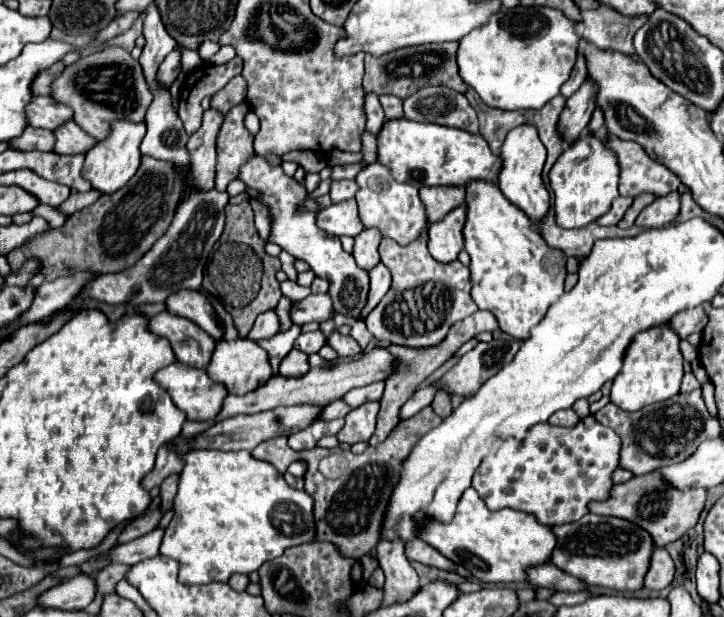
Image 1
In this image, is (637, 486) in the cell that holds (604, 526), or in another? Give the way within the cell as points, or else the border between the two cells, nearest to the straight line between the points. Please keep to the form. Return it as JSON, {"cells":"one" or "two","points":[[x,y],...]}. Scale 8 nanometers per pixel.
{"cells":"two","points":[[589,512],[606,517],[617,517],[634,523],[634,525],[641,527],[649,533],[649,538],[652,538],[655,548]]}

